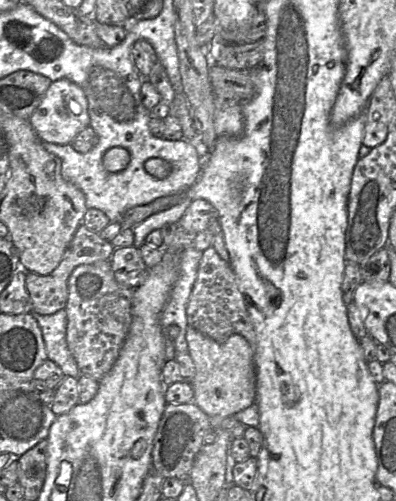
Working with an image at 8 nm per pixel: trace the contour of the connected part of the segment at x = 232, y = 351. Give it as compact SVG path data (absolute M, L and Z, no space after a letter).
M187 325L188 353L195 367L191 383L193 402L209 416L234 416L256 404L256 376L254 352L246 338L233 334L222 342L215 341Z

